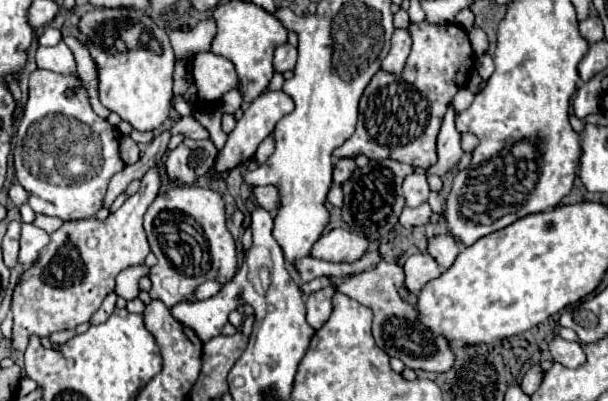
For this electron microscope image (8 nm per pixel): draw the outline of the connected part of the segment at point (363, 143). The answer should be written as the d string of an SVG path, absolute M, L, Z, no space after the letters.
M427 21L407 27L413 47L401 75L379 71L359 103L359 121L355 133L333 151L335 159L365 155L367 159L395 159L413 167L431 167L437 163L435 141L453 95L467 85L475 67L475 53L467 31L459 25L431 25Z

